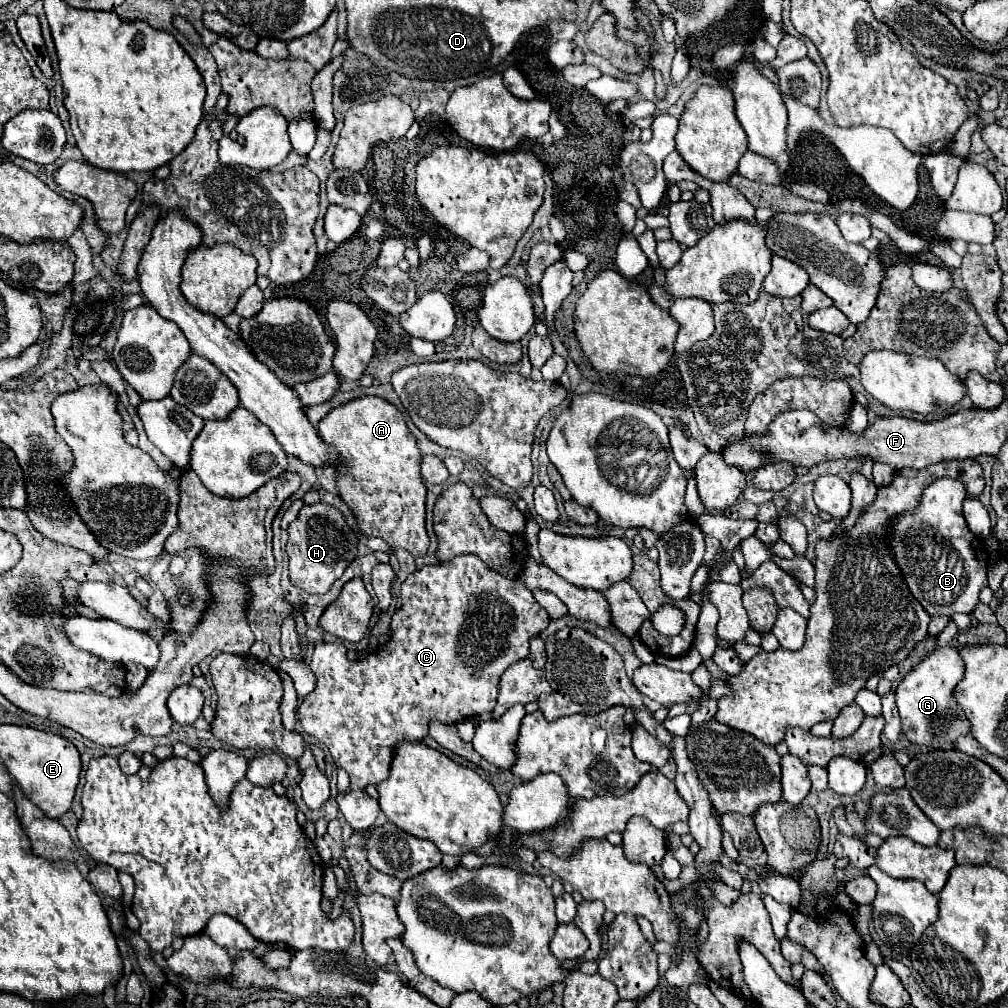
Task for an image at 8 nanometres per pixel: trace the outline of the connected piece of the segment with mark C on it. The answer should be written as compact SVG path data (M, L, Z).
M463 554L445 564L423 566L409 574L401 586L401 608L391 616L391 640L365 658L351 662L345 644L339 640L315 646L311 670L315 672L317 688L299 704L297 718L309 736L329 748L335 766L349 774L351 790L337 794L337 802L353 830L369 828L379 814L379 804L369 800L365 786L379 784L389 776L395 742L421 742L431 720L447 724L491 712L497 702L501 674L513 662L529 656L529 640L539 636L547 624L545 608L535 602L523 582L499 576L475 554Z

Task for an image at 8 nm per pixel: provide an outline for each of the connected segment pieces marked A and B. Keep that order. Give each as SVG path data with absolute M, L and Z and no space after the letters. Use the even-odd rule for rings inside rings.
M361 396L327 412L317 424L317 430L323 442L337 446L341 460L337 488L357 516L365 536L379 536L391 548L425 556L429 548L429 536L425 532L427 490L419 474L421 452L403 414L379 396Z
M937 478L933 484L927 486L927 490L923 490L919 506L895 518L895 530L887 530L887 540L889 540L893 560L897 562L899 570L903 570L903 576L911 594L921 602L921 606L931 616L935 614L951 616L955 612L963 612L963 614L973 612L975 604L979 602L979 592L987 586L987 550L983 540L971 534L963 518L961 504L965 496L967 496L967 490L959 480Z

